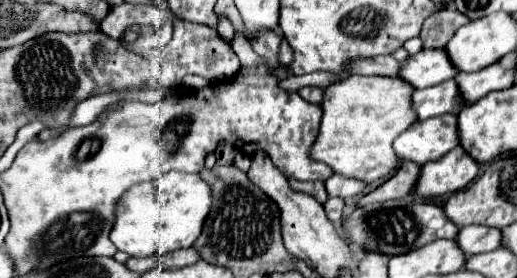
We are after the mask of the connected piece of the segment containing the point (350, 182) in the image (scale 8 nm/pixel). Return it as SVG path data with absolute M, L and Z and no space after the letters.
M333 175L329 181L325 181L325 187L331 197L349 199L349 197L363 195L367 183L361 183L359 179L343 179L343 175Z

